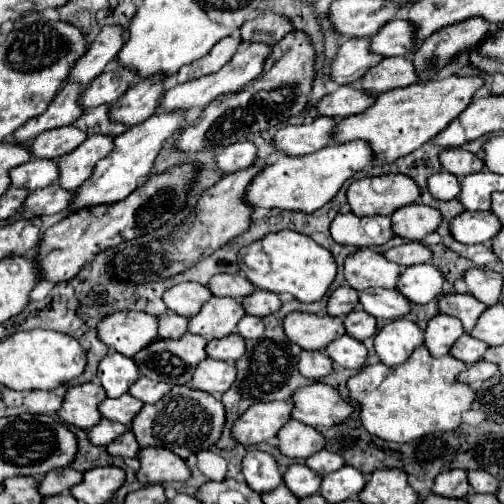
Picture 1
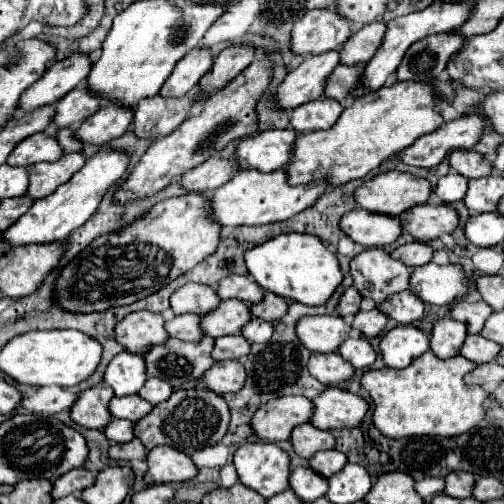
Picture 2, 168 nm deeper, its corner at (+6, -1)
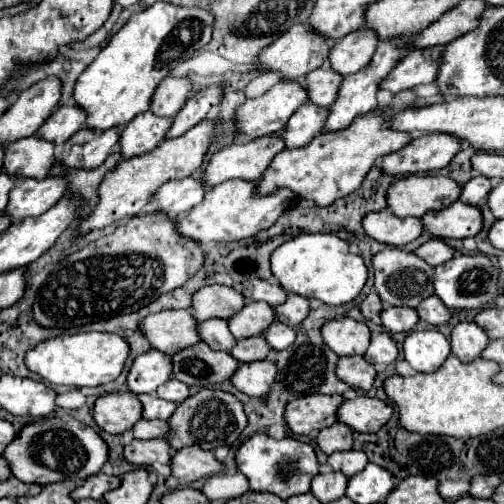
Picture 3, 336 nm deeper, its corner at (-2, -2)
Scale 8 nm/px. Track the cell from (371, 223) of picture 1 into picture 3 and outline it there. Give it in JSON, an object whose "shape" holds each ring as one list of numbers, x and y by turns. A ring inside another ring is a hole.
{"shape":[[390,210,370,212,362,224,370,238,390,246,404,246,422,234,420,218,398,218]]}

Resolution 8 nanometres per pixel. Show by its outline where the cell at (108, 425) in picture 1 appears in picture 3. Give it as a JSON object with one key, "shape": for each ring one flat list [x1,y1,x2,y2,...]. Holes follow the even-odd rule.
{"shape":[[140,420,136,426,134,426,134,438,164,438,168,432,170,432,170,426,166,420]]}

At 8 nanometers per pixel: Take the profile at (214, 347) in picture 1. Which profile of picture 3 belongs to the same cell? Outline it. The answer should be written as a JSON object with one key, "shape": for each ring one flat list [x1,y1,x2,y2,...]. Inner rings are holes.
{"shape":[[252,336,246,340,240,340,234,348,232,348,232,356,238,362,254,362,254,360,264,360,268,356,272,348,268,346,264,336]]}

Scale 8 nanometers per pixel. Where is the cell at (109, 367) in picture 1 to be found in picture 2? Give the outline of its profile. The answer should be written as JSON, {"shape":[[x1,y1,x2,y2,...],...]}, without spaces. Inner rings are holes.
{"shape":[[118,353,104,371,104,383,114,389,116,397,136,395,146,381,144,359,134,353]]}

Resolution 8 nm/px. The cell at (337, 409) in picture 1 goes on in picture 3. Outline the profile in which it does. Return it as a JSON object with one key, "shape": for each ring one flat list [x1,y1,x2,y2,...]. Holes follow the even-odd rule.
{"shape":[[360,394,340,406,338,418,356,432,378,432,390,420,392,412,392,406,384,400]]}

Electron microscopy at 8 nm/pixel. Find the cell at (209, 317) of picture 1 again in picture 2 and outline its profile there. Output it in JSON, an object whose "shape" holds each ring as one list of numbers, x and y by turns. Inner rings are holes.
{"shape":[[226,299,212,313,202,315,202,333,214,339,222,335,236,335,250,317,250,307,244,301]]}

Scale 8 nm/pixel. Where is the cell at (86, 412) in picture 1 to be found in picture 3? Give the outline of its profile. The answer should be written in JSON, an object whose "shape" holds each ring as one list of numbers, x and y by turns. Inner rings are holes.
{"shape":[[106,394,96,400,94,406,94,420,96,424,110,432,122,434,132,430,132,426,142,418,142,406,136,394]]}

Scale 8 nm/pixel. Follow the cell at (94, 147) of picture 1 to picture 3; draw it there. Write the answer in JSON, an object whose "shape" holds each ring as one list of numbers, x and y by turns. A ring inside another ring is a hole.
{"shape":[[24,178,10,190,10,200,4,208,4,214,8,214,8,218,14,222,40,216,62,198,64,190,64,178]]}

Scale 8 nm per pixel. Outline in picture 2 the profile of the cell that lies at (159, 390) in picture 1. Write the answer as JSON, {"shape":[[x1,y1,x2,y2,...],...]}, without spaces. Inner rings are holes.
{"shape":[[146,379,146,383,144,383,144,387,140,389,140,397,144,397,148,403,152,403,152,405,158,405,158,403,162,403,162,401,166,401,170,395,172,395,172,387,166,383,166,381,160,381,160,379]]}

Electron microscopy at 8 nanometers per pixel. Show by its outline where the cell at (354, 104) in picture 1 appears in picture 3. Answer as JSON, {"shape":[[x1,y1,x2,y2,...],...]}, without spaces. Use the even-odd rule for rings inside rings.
{"shape":[[306,102,292,114,292,118,288,120,288,124,278,136,284,138,286,148,302,148,322,132,326,116,328,116,328,110]]}

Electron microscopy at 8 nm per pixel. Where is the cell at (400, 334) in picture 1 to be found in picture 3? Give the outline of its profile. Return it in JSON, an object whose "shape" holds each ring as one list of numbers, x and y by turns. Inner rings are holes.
{"shape":[[414,330,404,340,404,358,416,372,436,372,450,356,450,340,438,330]]}

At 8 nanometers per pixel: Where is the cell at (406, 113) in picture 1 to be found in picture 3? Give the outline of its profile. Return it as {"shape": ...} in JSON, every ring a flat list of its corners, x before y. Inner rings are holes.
{"shape":[[374,110,372,114,356,118,356,122,352,122,352,126,344,130,332,134,318,134,304,148,286,148,280,154,276,154,268,170,256,182,256,196,268,196,278,188,288,188,298,200,310,200,316,206,328,206,334,200,354,192,380,156,396,152,408,142,412,142,408,134,390,130,382,114]]}

